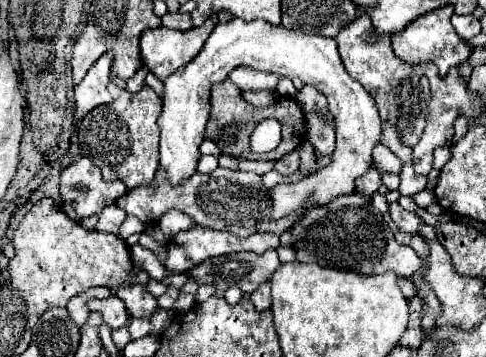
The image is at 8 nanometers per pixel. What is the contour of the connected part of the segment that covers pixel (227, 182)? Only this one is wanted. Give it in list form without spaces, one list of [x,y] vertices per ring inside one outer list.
[[[160,167],[150,185],[142,185],[142,187],[128,191],[126,195],[118,197],[114,201],[114,205],[124,209],[126,213],[136,215],[144,225],[156,223],[168,209],[178,209],[178,211],[190,215],[198,225],[204,225],[210,229],[224,229],[238,237],[248,237],[256,231],[268,231],[268,233],[280,235],[294,223],[294,219],[290,219],[290,217],[286,217],[282,221],[268,221],[268,219],[262,221],[262,217],[268,215],[268,211],[270,211],[270,201],[268,201],[268,189],[264,189],[260,175],[256,175],[256,173],[230,171],[230,169],[218,167],[210,175],[194,173],[180,185],[170,185],[166,181],[168,181],[166,171]]]

